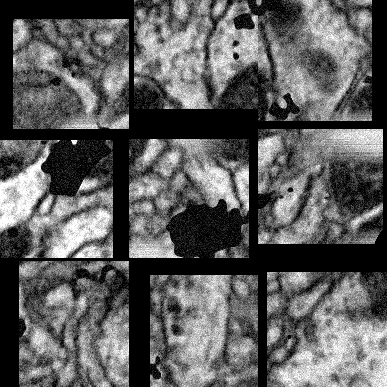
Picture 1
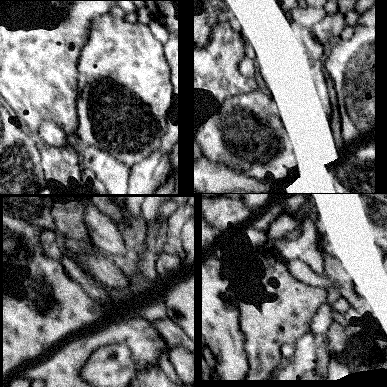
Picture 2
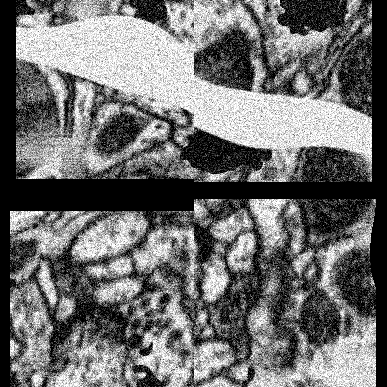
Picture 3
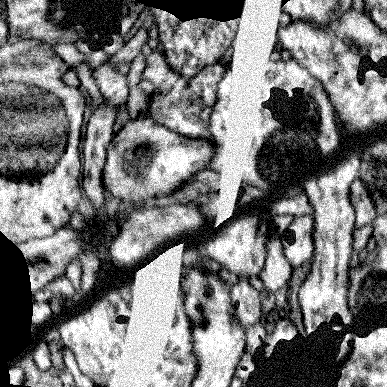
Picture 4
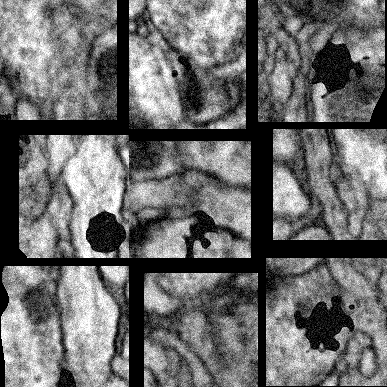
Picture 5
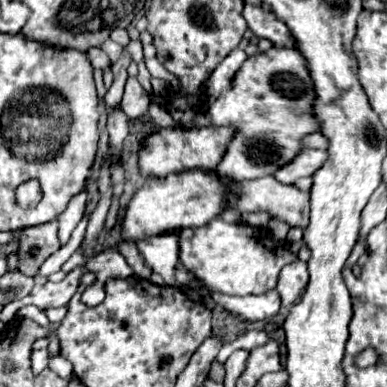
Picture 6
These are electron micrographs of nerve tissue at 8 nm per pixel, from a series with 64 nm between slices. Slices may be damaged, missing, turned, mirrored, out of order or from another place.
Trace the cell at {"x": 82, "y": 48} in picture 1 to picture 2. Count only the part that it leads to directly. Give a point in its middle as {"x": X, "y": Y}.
{"x": 332, "y": 25}

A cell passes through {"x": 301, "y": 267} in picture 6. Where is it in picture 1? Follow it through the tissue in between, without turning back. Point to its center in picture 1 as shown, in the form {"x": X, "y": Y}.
{"x": 292, "y": 196}

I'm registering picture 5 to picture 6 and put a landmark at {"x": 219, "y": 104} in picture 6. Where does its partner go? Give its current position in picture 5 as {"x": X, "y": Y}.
{"x": 171, "y": 94}

